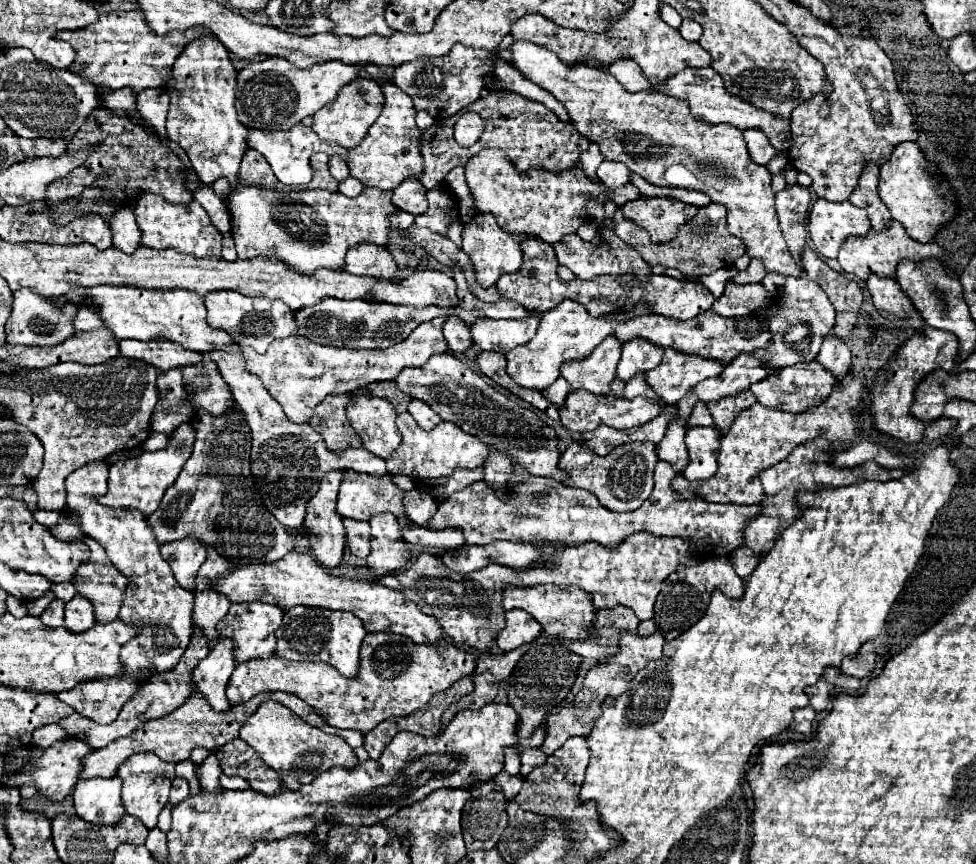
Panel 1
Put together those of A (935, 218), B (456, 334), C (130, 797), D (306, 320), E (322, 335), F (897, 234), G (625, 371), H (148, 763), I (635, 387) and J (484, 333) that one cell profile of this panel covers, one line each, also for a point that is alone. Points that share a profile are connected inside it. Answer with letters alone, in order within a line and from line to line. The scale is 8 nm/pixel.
A
B
C H
D E
F
G
I
J

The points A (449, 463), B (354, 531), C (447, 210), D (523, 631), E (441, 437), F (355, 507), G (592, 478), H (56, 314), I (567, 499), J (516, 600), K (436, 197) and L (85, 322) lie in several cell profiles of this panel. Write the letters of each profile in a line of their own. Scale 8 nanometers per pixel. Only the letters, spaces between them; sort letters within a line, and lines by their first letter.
A E
B
C K
D
F
G
H
I
J
L

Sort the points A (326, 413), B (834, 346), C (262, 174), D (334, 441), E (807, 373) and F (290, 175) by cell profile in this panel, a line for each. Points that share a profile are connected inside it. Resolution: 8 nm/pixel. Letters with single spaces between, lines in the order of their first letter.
A D
B
C
E
F

